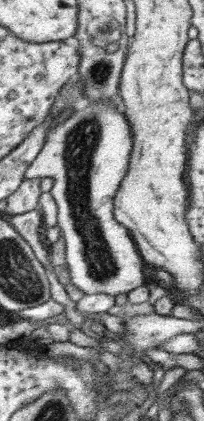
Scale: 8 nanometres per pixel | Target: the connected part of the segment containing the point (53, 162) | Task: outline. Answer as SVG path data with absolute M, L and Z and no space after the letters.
M90 101L86 108L73 110L72 115L48 132L44 147L25 171L27 181L42 177L54 179L49 193L55 200L57 225L62 230L66 242L69 283L86 295L107 293L116 297L122 293L130 293L132 289L147 283L144 272L146 264L136 249L135 241L113 215L114 197L128 171L133 146L132 136L125 113L119 113L113 101Z

